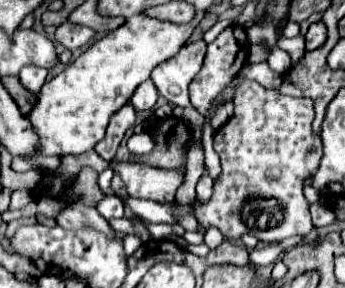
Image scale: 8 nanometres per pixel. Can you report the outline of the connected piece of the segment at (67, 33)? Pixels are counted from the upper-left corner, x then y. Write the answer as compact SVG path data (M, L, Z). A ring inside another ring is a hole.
M66 20L62 26L56 28L56 40L66 46L68 50L76 50L80 46L84 46L90 38L94 38L94 30L90 30L88 26L82 24L74 24L70 20Z

